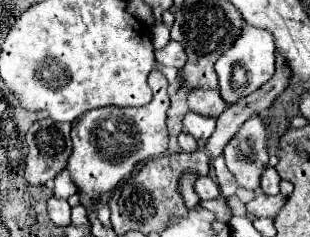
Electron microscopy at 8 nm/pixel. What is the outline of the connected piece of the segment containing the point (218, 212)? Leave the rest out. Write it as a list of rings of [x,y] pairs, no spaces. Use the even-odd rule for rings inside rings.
[[[218,197],[218,199],[210,199],[210,201],[202,201],[200,203],[204,209],[212,211],[216,217],[222,217],[224,221],[228,221],[232,217],[232,209],[228,207],[226,199],[224,197]]]

